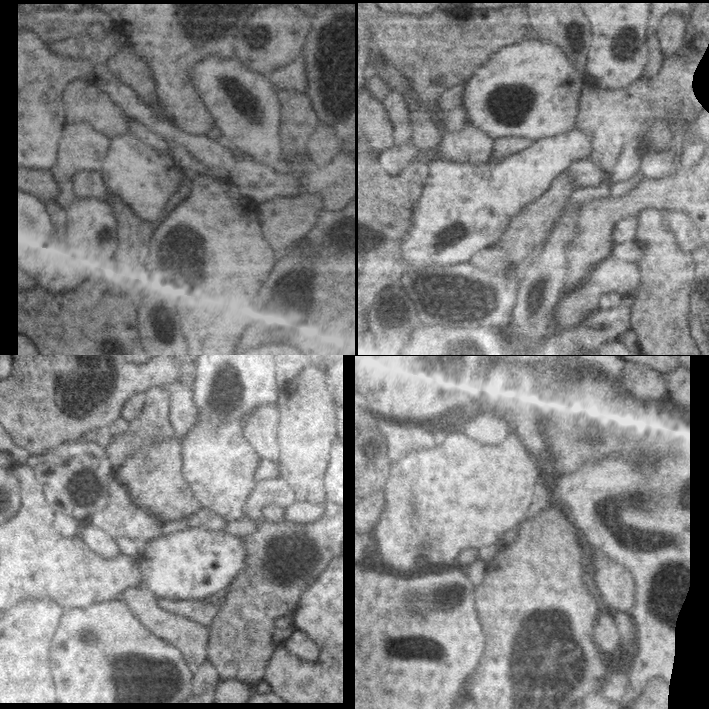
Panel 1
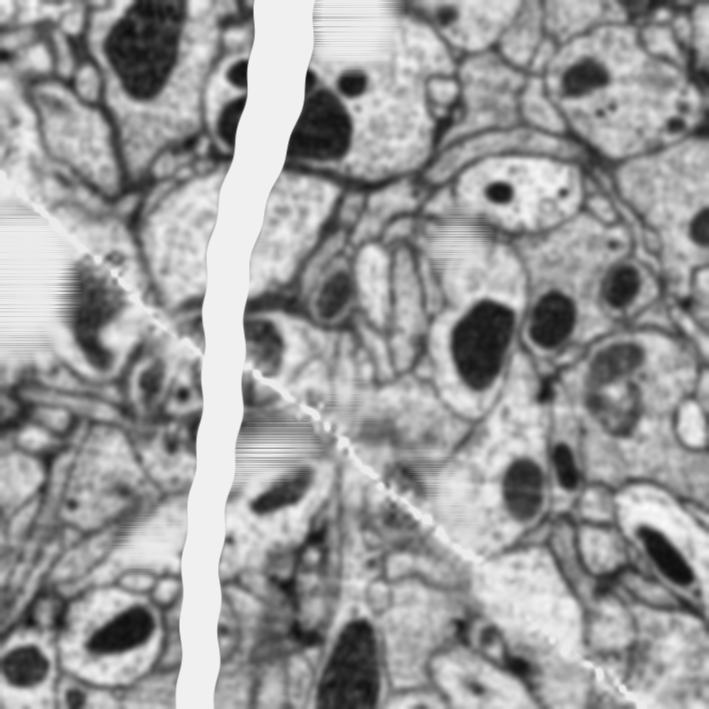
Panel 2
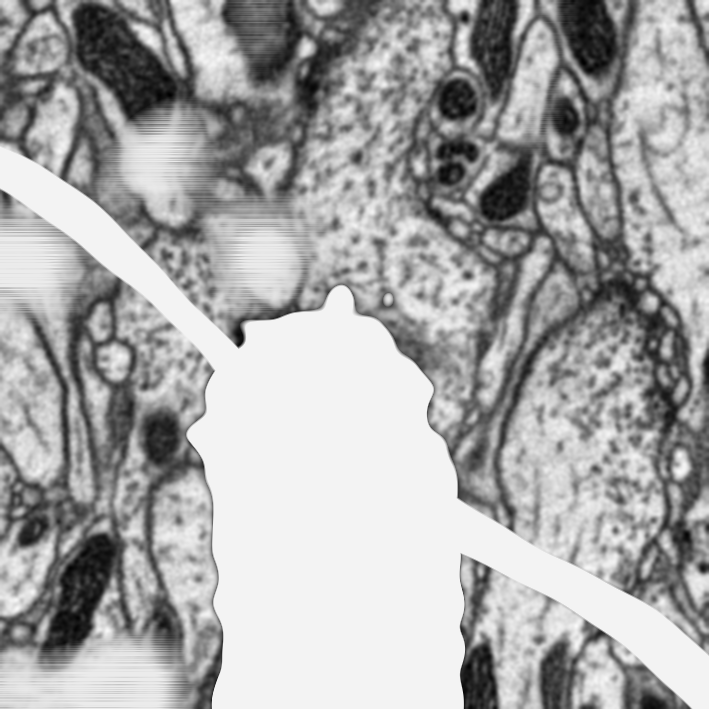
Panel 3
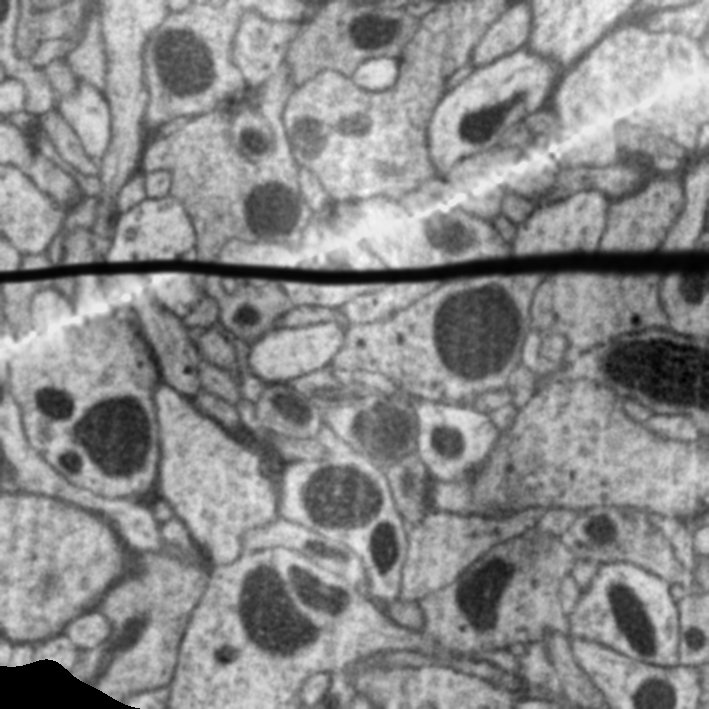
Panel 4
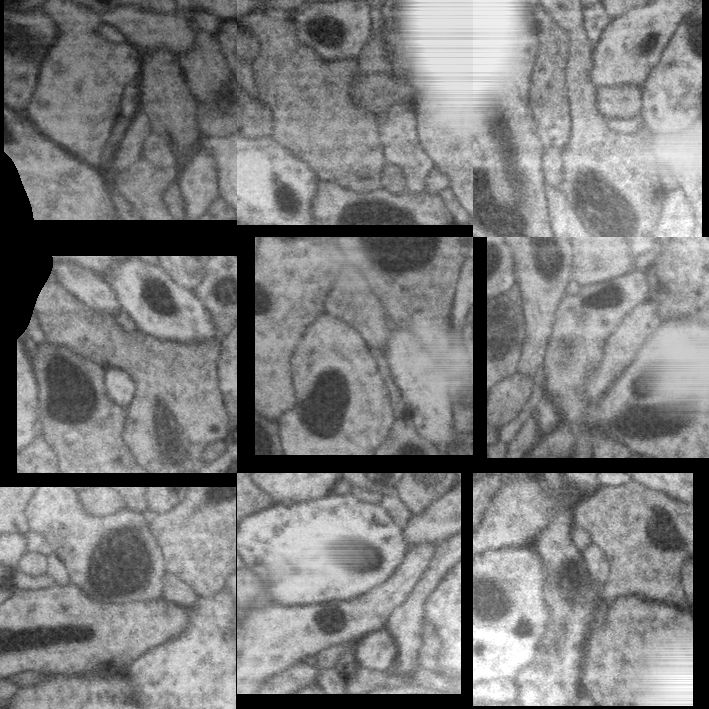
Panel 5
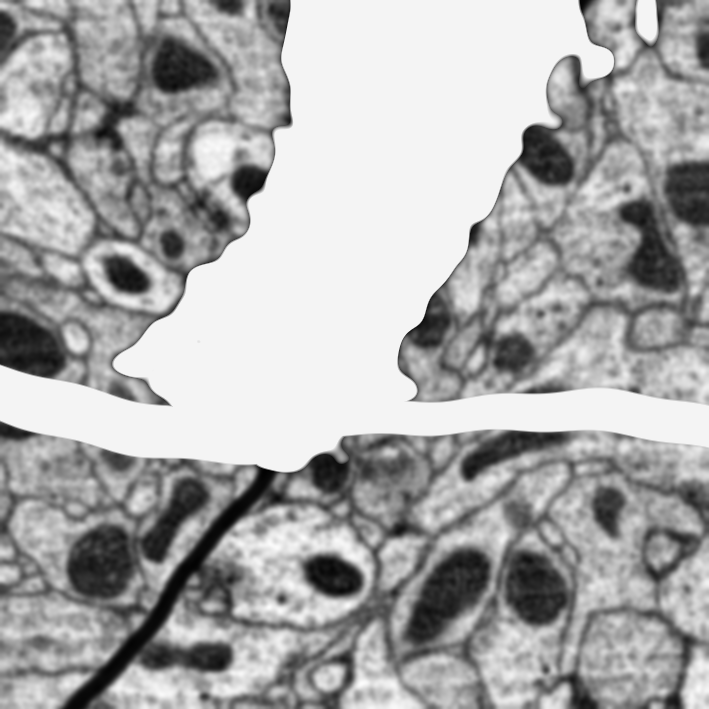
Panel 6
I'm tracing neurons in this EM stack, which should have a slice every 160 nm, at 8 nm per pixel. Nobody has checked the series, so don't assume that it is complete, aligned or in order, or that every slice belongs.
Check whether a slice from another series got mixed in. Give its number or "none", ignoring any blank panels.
3

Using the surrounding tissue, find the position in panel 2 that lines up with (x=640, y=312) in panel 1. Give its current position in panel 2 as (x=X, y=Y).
(x=37, y=398)

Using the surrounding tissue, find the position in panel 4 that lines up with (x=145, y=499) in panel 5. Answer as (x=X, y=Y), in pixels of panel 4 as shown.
(x=257, y=108)

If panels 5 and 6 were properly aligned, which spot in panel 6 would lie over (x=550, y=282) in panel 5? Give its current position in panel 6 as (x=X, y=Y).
(x=481, y=257)

